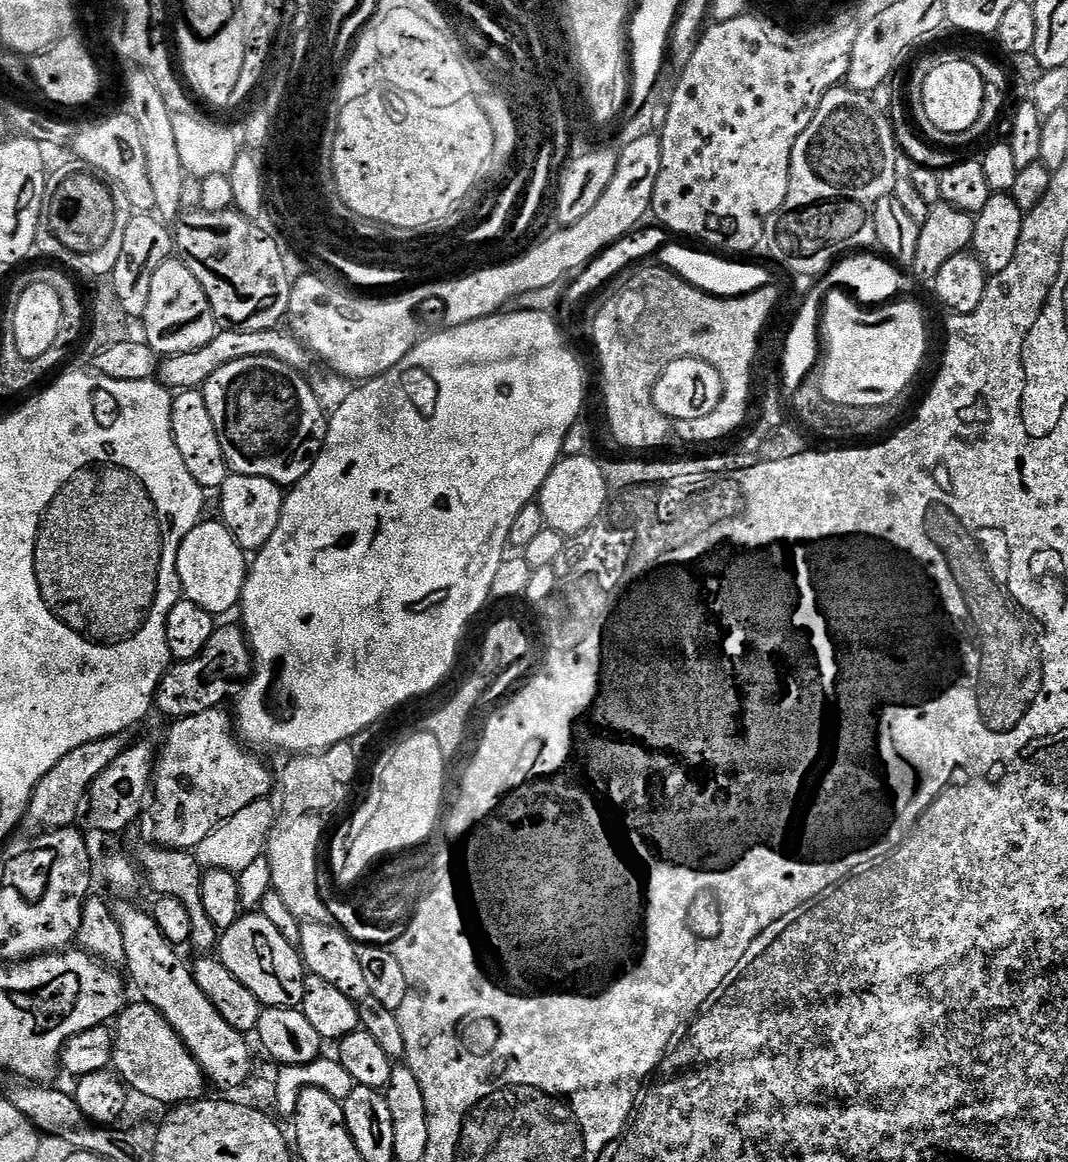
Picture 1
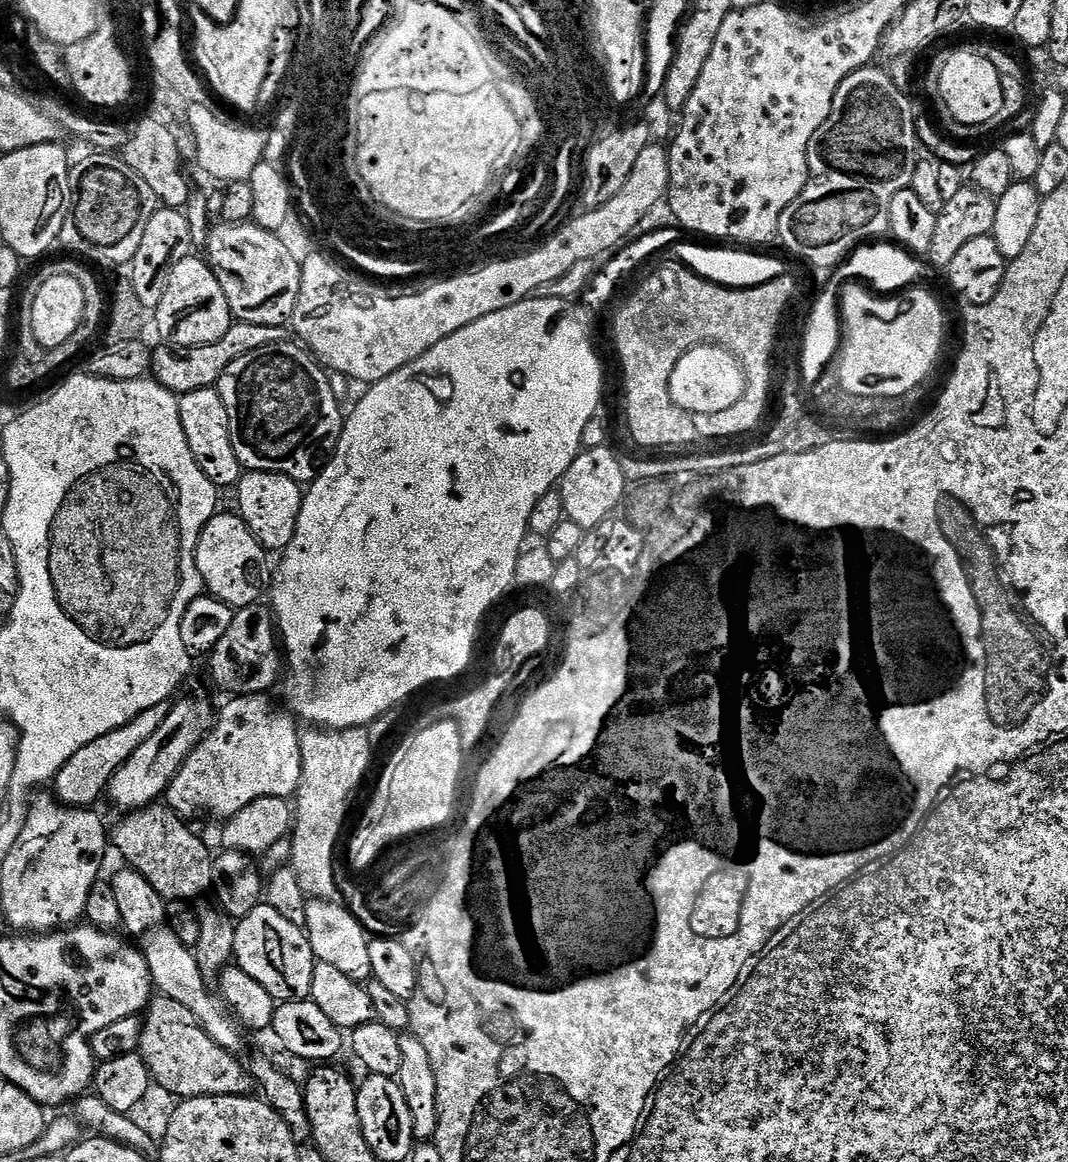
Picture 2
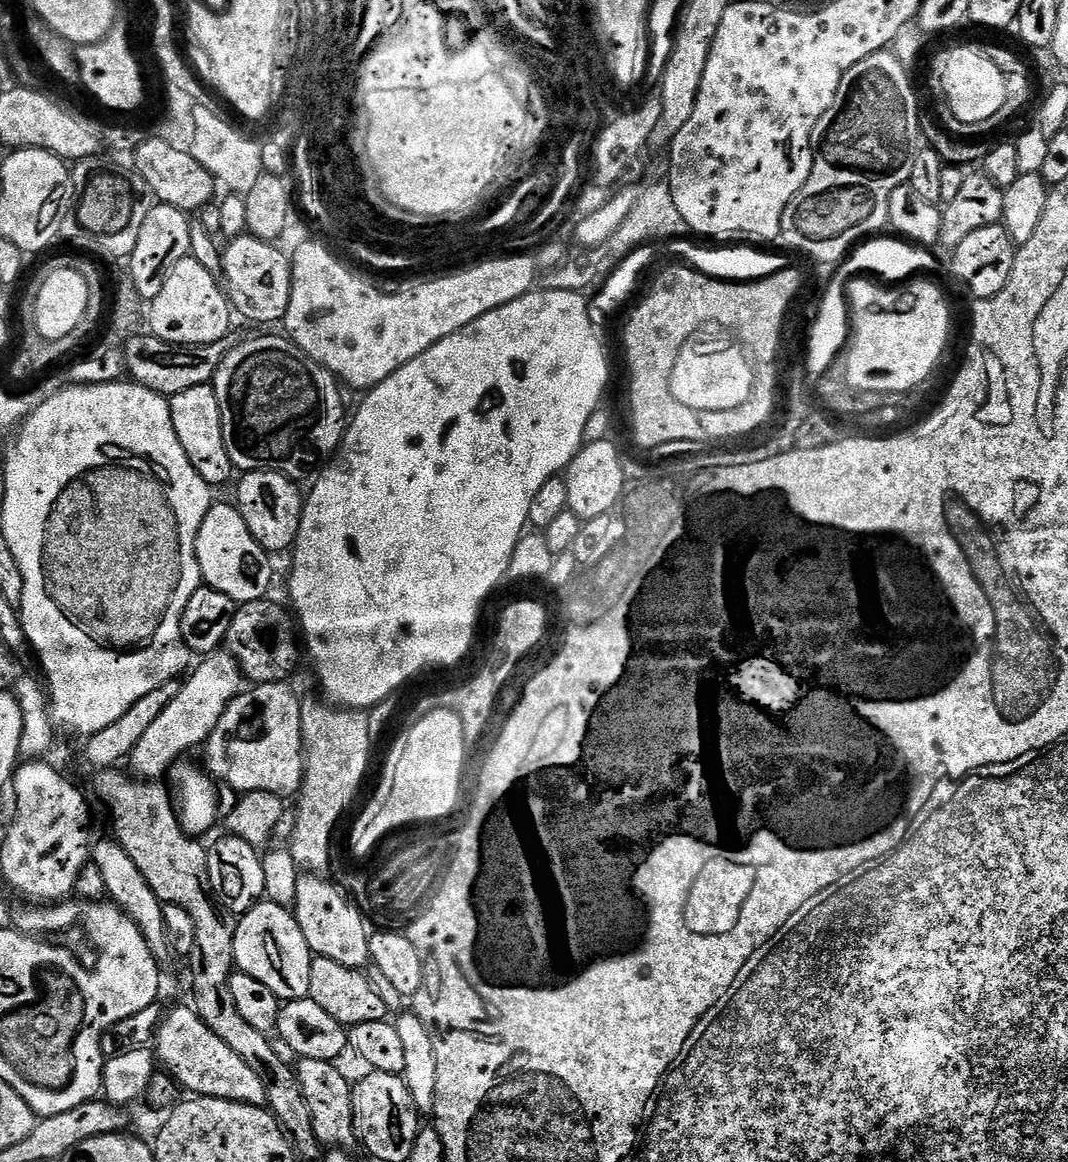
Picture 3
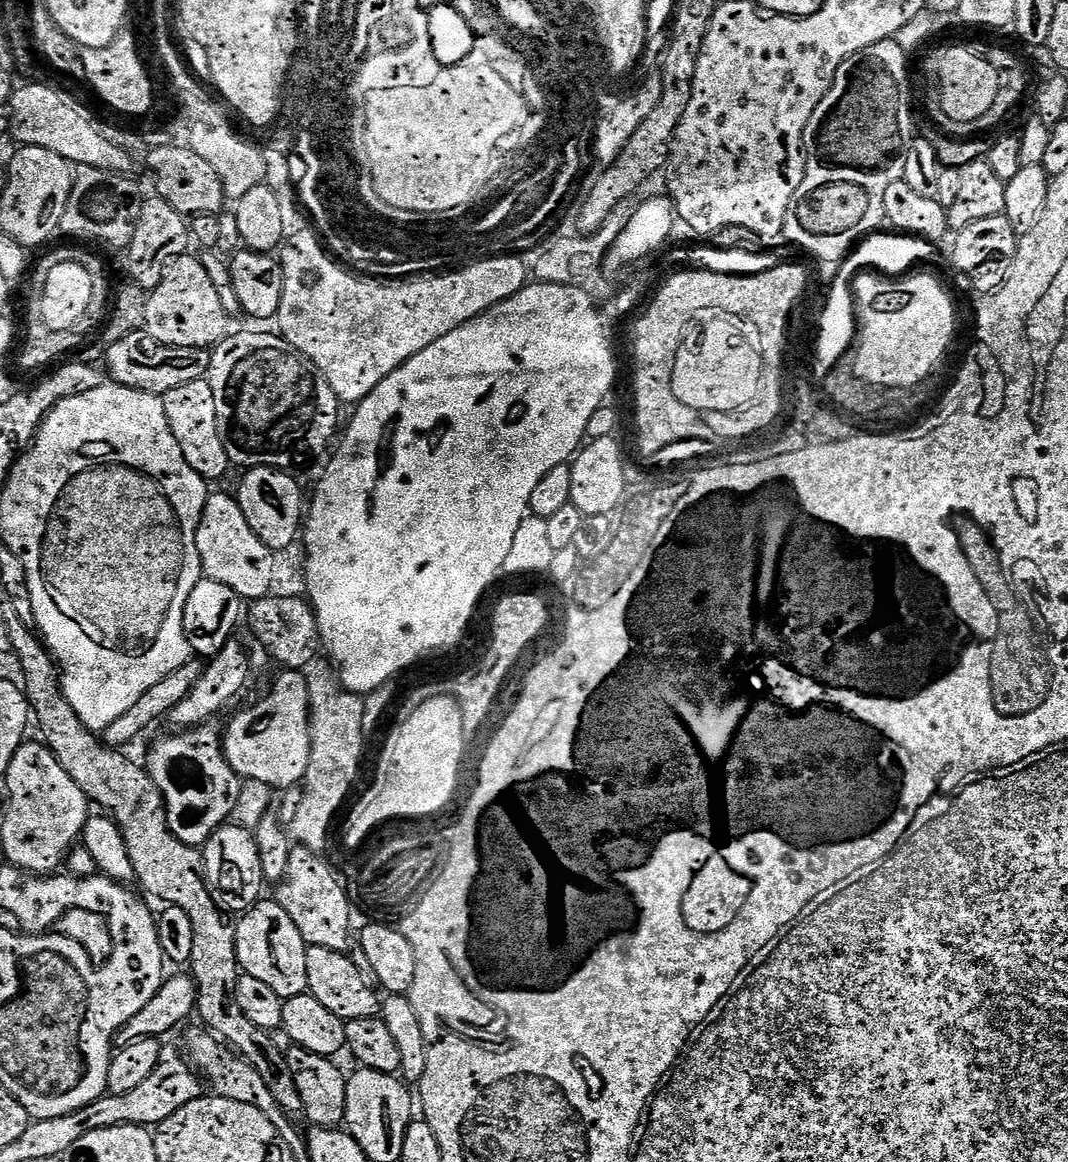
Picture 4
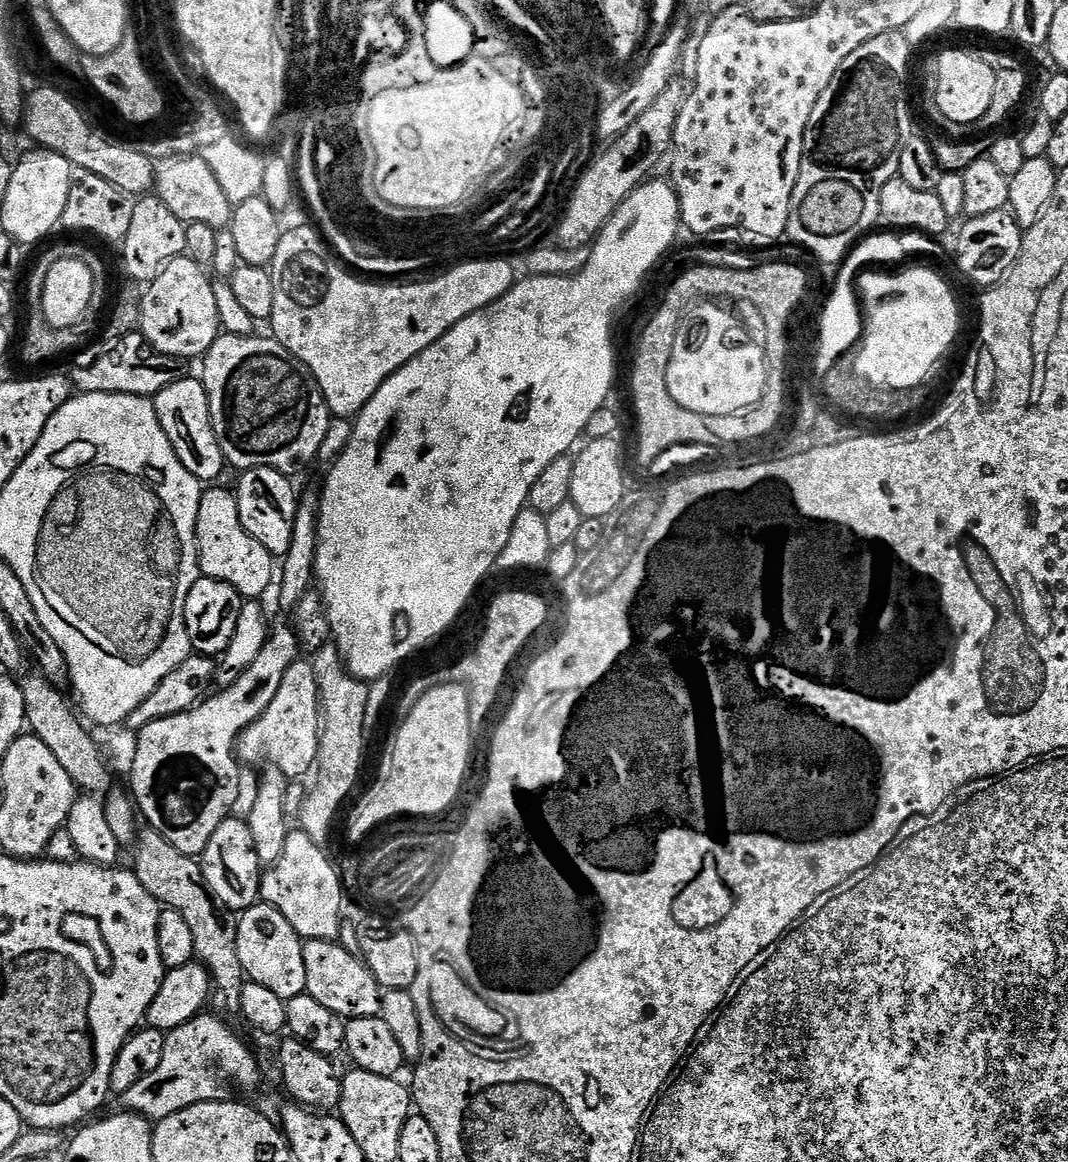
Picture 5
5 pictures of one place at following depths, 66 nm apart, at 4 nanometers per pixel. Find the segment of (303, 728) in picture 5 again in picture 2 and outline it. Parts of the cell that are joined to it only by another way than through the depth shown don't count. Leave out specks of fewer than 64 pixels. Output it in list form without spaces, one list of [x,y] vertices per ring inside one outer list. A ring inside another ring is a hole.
[[[240,694],[224,709],[219,709],[214,723],[199,745],[185,758],[180,767],[179,779],[184,779],[184,800],[192,808],[201,808],[212,816],[231,818],[240,810],[266,796],[288,798],[295,793],[302,774],[300,735],[297,721],[291,715],[279,712],[264,694]]]

